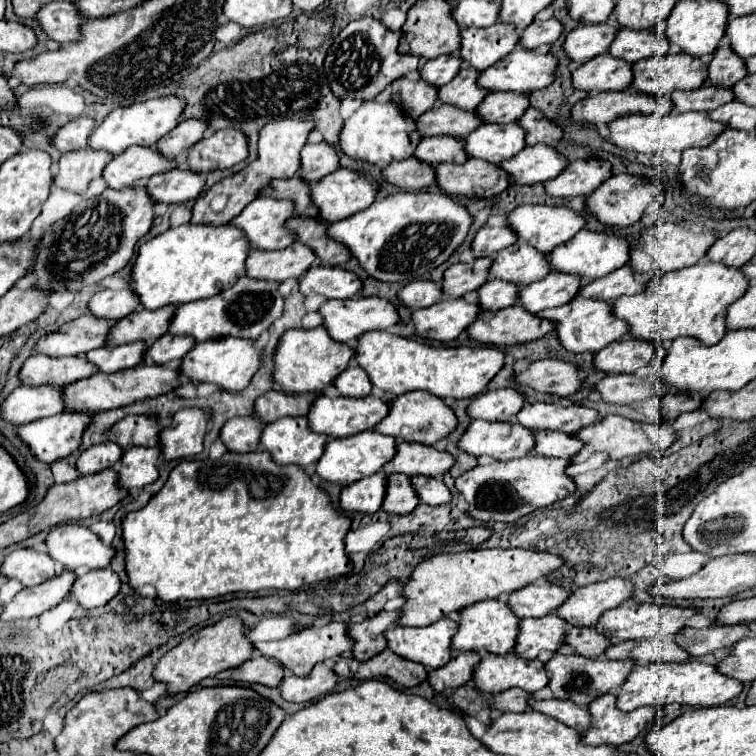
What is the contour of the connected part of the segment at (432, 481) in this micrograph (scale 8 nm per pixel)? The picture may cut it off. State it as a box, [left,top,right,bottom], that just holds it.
[412,477,452,505]

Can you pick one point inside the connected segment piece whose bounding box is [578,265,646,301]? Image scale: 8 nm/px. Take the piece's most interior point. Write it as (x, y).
(622, 281)

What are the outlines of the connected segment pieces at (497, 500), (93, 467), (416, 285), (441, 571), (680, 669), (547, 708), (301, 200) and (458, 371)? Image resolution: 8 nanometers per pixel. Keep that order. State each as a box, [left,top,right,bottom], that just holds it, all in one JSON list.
[[456,455,576,523],[78,441,122,475],[398,279,444,309],[396,549,564,627],[616,661,742,711],[528,699,590,733],[260,175,318,217],[356,331,506,399]]

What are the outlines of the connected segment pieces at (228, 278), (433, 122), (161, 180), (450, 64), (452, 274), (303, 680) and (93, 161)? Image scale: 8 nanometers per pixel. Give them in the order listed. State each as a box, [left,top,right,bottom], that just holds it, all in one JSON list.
[[132,223,252,309],[416,103,482,137],[148,169,206,203],[420,53,462,87],[442,257,492,297],[278,663,338,703],[54,149,112,193]]

